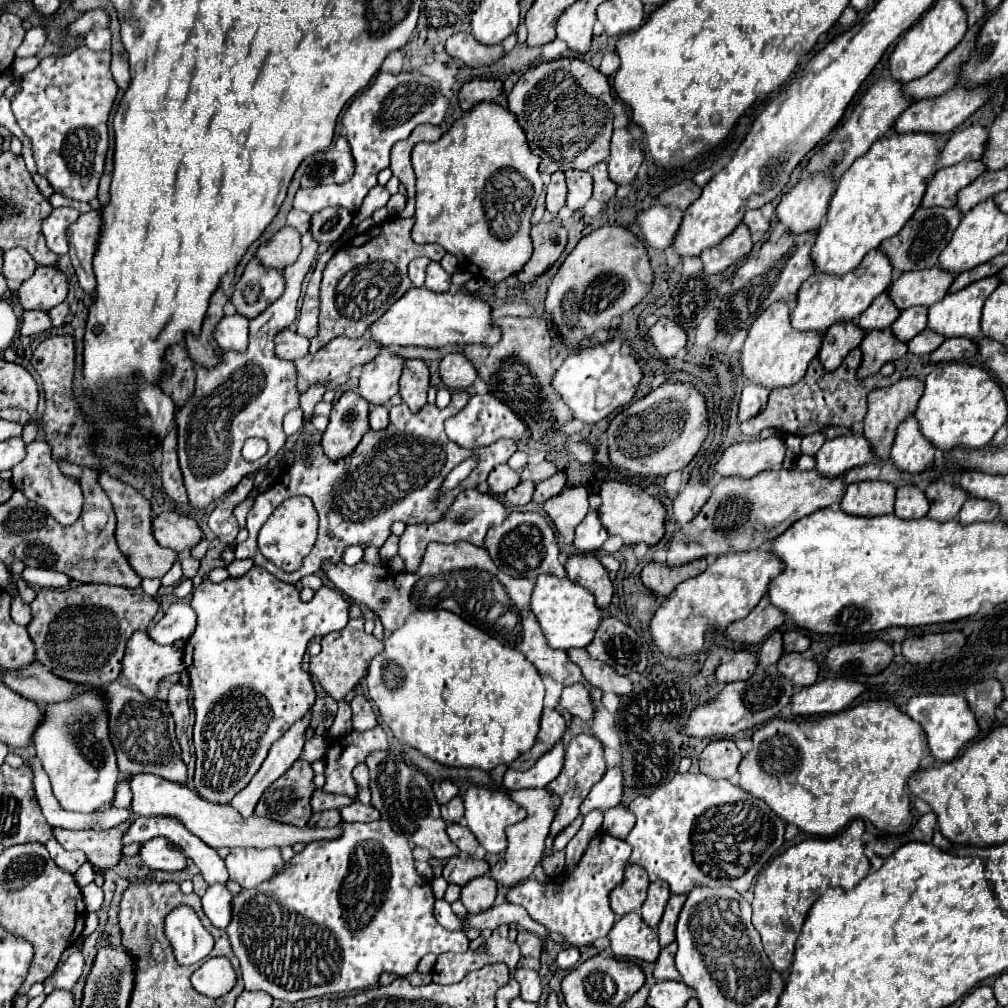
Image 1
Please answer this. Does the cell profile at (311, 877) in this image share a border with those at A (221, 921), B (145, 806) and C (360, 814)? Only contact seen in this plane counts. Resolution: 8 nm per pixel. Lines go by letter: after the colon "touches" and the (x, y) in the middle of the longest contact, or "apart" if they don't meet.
A: touches (231, 913)
B: touches (327, 839)
C: touches (361, 822)

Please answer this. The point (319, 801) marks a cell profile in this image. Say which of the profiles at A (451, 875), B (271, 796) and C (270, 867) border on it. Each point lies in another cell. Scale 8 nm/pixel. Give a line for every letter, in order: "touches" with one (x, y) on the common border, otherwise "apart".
A: apart
B: touches (310, 800)
C: apart

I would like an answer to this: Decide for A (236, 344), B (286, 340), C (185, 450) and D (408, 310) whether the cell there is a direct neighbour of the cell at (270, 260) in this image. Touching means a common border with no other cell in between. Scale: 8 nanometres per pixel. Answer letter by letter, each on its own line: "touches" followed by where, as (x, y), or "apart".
A: apart
B: apart
C: touches (298, 254)
D: apart

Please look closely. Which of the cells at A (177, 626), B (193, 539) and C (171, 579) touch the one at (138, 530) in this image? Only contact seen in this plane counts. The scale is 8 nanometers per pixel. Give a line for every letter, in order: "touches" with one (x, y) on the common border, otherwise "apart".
A: apart
B: touches (159, 544)
C: touches (169, 569)

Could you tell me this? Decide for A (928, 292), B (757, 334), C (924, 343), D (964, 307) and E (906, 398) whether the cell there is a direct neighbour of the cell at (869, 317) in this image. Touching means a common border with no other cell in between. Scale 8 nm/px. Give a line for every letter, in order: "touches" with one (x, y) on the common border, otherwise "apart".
A: touches (893, 301)
B: apart
C: apart
D: apart
E: apart

